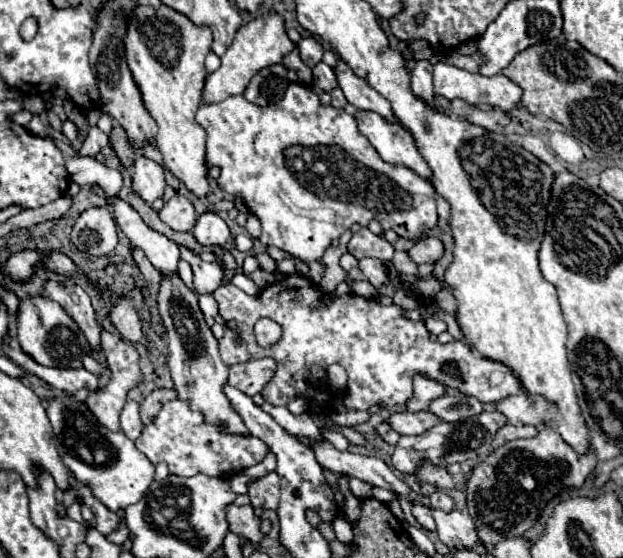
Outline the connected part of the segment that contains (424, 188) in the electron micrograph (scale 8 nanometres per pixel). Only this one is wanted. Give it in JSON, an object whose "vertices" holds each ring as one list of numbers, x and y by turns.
{"vertices":[[290,83,288,89,286,89,286,95,280,103,274,103,274,105,268,105,268,107,258,107,254,103,248,103,242,95,234,95,234,97,228,97,220,103,206,103,206,105,200,105,198,113,196,113,196,121,206,129,206,159,208,159,208,165,218,165,220,167,220,179,218,179,218,185,222,189,226,189,228,193,232,193,234,197,240,197,246,201,246,205,250,207,250,213,254,213,260,223,262,223,262,237,260,237,260,243,262,245,272,245,272,247,280,247,284,251,288,251,290,255,294,257,300,257,304,261,314,261,314,259,320,259,324,255,324,251,330,247,330,241,338,239,352,223,360,223,362,227,368,225,368,221,376,219,382,229,394,229,398,235,402,237,408,237,408,239,416,239,420,237,426,229,434,229,438,227,438,211,436,211,436,193,434,193,434,187,430,181,418,177,412,169,408,167,402,167,402,165,392,165,392,163,386,163,382,161,382,157,378,157,378,151,366,141,366,137,362,137,362,133,358,133,358,127,356,127,356,119,352,115,348,115,344,109,336,109,332,105,324,107,320,105,318,101,318,95,300,85,300,83]]}

